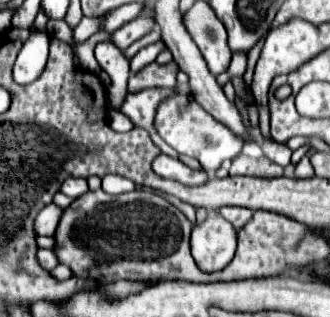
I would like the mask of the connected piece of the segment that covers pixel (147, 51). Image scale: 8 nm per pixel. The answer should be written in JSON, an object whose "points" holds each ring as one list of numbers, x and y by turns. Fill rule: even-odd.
{"points":[[156,42,156,44,150,44,150,46,142,48,142,50,130,60,130,70,132,70,132,72,138,72,146,62,154,62,156,56,158,56,158,52,162,52,162,48,164,48,162,42]]}

